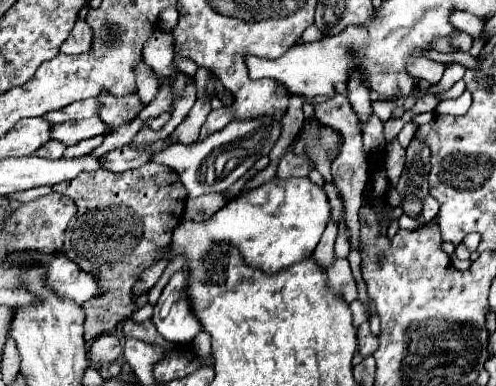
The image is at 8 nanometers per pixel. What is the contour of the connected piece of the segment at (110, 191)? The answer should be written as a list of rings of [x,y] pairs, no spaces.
[[[147,162],[137,170],[127,170],[121,174],[81,174],[71,182],[61,182],[53,186],[55,192],[65,194],[75,200],[77,214],[67,226],[63,252],[85,272],[97,278],[101,294],[83,304],[85,310],[85,342],[95,340],[97,336],[113,330],[119,322],[131,318],[137,312],[137,302],[133,298],[133,286],[141,278],[141,274],[157,264],[157,252],[167,248],[171,242],[173,228],[183,218],[183,208],[187,200],[187,192],[179,182],[177,172],[163,168],[161,164]]]

